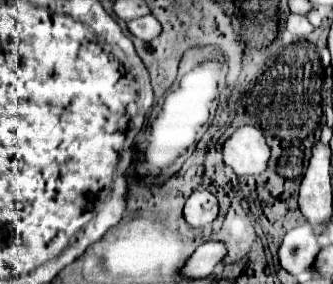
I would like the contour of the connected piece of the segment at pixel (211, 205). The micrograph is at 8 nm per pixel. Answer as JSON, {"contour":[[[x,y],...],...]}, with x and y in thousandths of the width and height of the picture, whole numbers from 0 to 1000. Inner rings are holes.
{"contour":[[[622,665],[610,673],[580,673],[556,715],[550,736],[556,778],[574,799],[616,799],[628,785],[646,778],[652,764],[652,701],[640,680],[628,680]]]}

